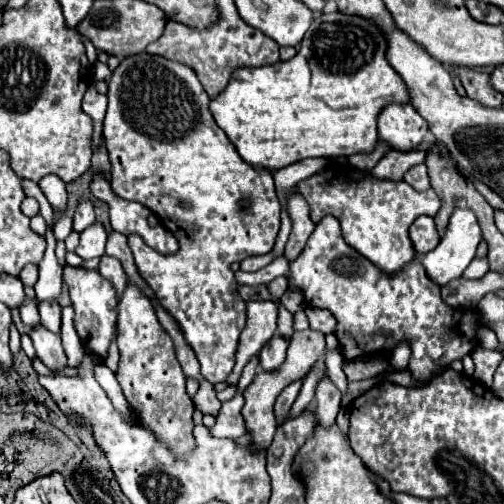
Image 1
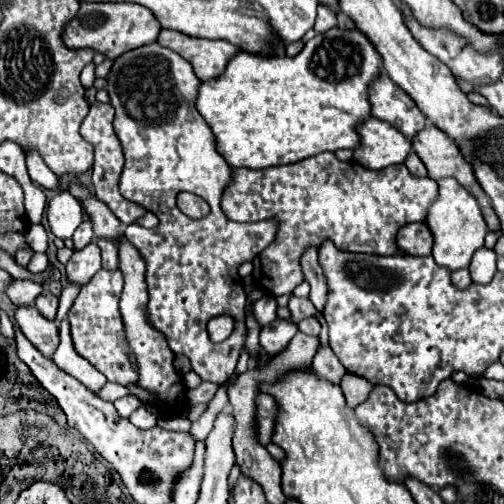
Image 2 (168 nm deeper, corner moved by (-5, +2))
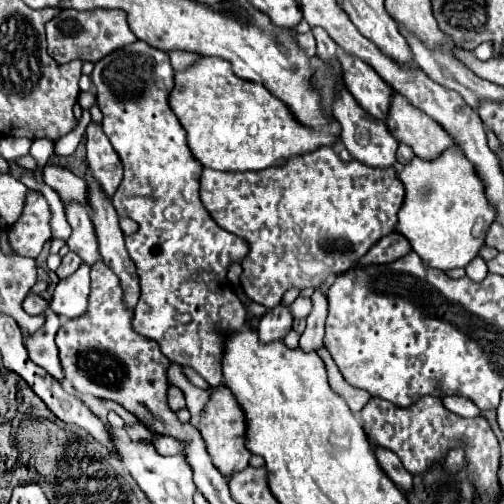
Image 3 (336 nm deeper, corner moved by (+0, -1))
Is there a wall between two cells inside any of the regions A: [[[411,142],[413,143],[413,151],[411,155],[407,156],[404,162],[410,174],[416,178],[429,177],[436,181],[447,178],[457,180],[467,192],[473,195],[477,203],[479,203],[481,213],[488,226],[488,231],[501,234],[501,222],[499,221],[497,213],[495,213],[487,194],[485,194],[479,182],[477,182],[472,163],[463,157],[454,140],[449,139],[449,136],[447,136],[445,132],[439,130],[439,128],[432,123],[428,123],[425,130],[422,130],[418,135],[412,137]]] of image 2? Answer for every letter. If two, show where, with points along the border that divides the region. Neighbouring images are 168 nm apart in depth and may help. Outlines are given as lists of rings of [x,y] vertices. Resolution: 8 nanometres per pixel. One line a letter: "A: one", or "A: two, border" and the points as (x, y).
A: two, border (413, 150), (426, 167), (428, 176)

